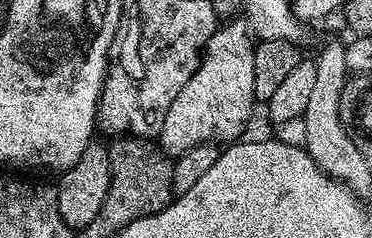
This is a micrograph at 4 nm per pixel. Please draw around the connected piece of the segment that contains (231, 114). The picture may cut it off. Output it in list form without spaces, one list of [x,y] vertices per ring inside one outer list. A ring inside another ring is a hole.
[[[236,17],[217,29],[210,37],[210,41],[204,47],[204,57],[200,60],[194,77],[182,88],[182,93],[174,97],[170,109],[166,113],[166,121],[162,121],[162,129],[158,136],[158,142],[169,156],[175,157],[194,149],[194,145],[211,143],[215,141],[220,145],[228,145],[239,140],[252,115],[252,103],[257,102],[254,93],[254,53],[256,43],[249,24],[243,18]]]

